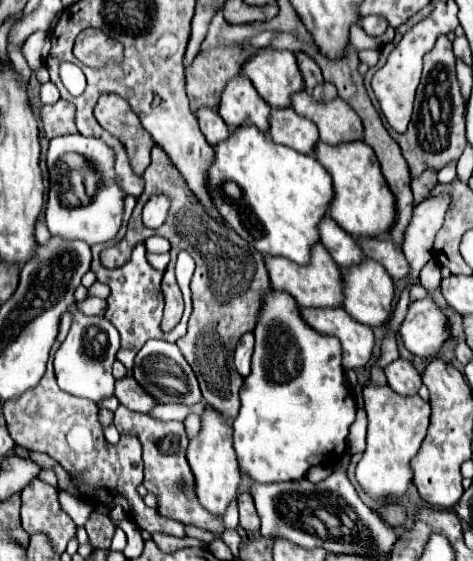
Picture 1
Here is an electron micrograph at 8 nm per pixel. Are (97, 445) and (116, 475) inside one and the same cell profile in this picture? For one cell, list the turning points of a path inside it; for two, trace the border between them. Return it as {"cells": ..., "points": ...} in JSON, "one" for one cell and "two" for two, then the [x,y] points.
{"cells":"one","points":[[113,475]]}

